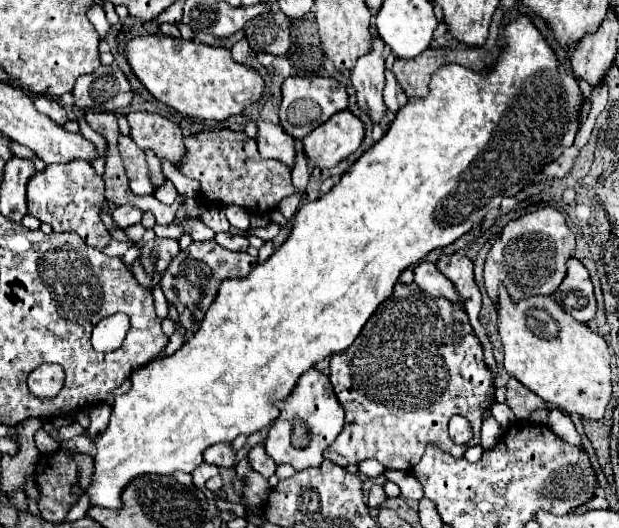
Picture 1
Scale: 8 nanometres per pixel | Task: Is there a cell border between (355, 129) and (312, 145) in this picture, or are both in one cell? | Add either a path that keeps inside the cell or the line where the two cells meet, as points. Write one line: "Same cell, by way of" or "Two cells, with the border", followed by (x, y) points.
Same cell, by way of (331, 136)

